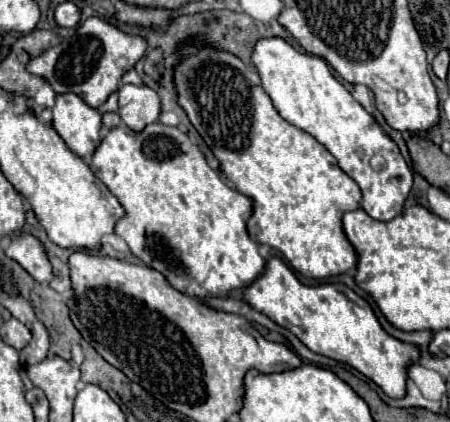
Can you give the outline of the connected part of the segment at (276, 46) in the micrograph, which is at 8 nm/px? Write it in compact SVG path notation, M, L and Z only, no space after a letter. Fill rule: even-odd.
M279 36L257 40L251 62L257 68L261 84L281 118L321 142L337 158L339 166L359 184L363 192L361 208L375 220L391 220L399 216L405 198L413 188L413 172L407 168L407 162L403 160L397 144L331 74L327 62L319 56L297 52ZM375 154L377 170L371 166L371 158Z

